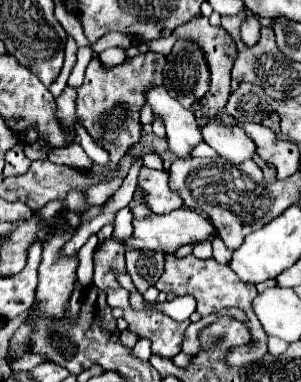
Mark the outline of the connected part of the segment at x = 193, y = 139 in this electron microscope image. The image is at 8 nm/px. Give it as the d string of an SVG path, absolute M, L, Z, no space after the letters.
M155 86L145 92L145 102L151 106L153 114L163 120L167 128L169 150L177 158L191 158L191 150L203 142L201 126L191 110L183 108L177 98L165 92L165 86Z

